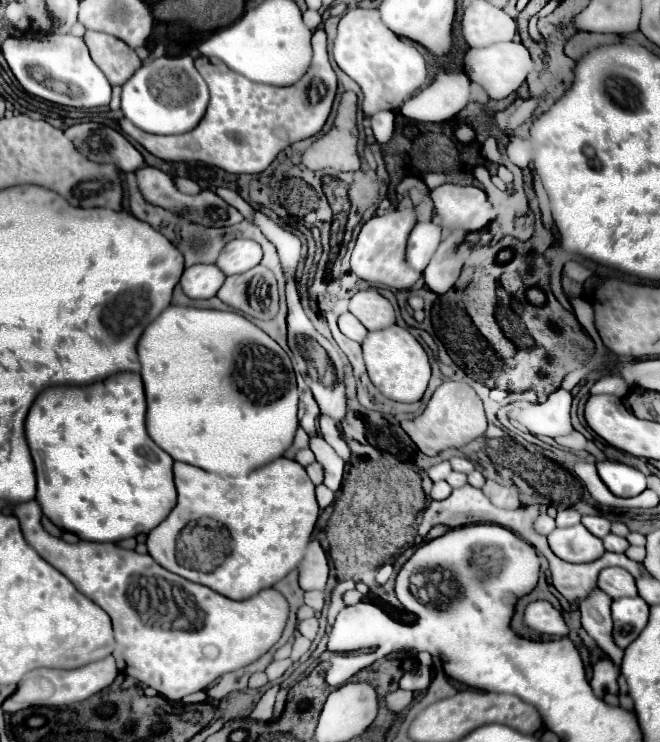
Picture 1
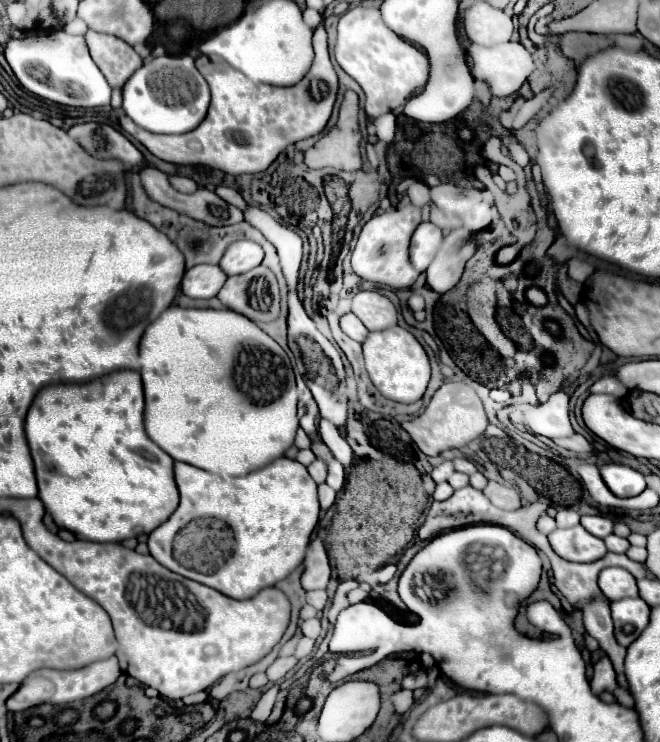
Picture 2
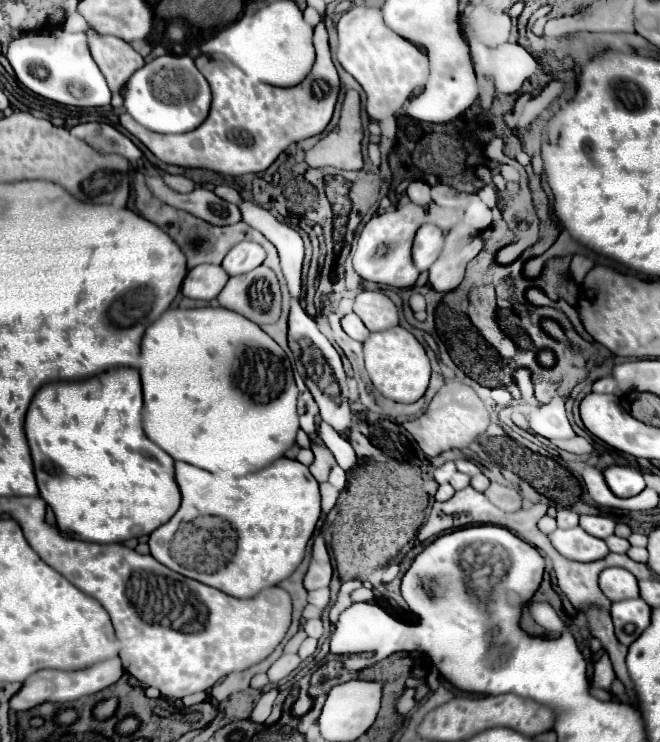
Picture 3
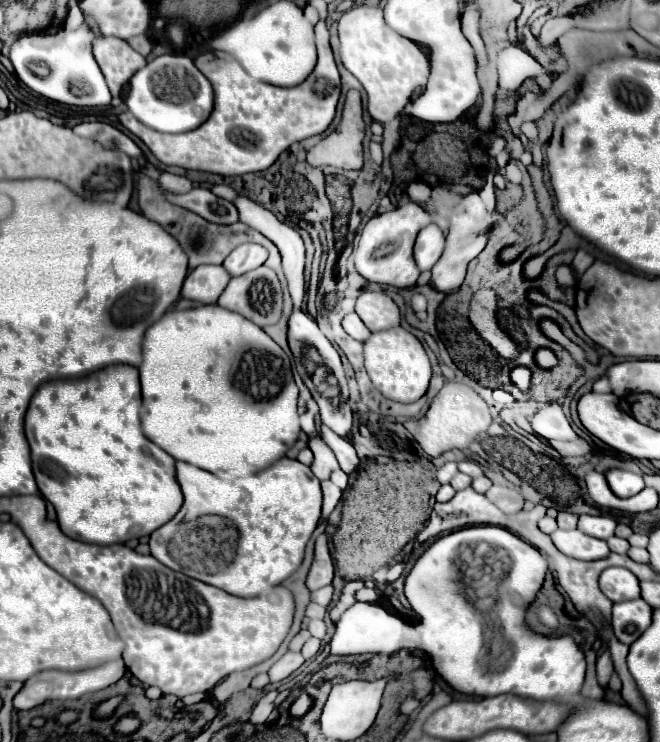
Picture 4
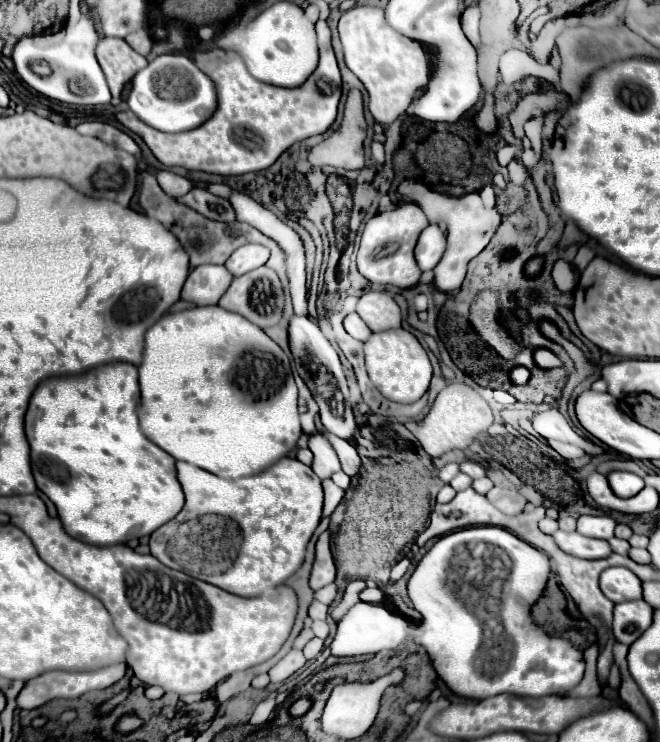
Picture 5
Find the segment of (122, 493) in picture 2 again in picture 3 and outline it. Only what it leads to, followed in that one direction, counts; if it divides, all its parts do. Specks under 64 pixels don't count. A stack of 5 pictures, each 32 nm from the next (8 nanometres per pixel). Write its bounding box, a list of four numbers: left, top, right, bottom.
[26,368,180,544]

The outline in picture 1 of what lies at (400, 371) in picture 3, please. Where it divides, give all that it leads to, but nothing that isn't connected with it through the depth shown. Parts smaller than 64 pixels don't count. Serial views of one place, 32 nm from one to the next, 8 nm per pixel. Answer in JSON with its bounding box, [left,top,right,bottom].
[362,326,430,402]

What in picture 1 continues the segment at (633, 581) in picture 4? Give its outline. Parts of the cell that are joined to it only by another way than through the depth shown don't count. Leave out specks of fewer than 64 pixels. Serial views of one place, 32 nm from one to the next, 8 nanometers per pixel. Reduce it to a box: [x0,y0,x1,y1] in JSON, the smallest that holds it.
[598,568,638,600]

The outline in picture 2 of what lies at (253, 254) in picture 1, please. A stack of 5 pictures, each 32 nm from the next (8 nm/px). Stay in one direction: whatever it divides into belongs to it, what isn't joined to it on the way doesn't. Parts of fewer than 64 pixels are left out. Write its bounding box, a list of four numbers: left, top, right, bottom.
[220,240,264,274]

